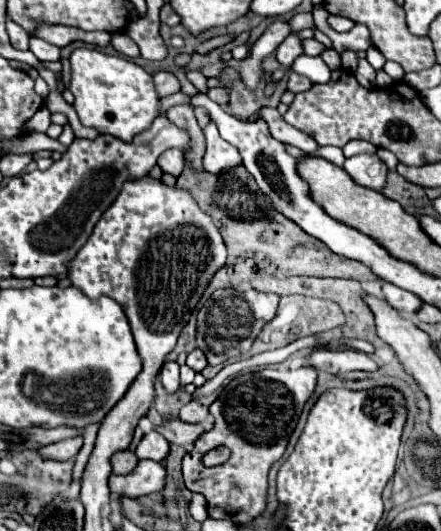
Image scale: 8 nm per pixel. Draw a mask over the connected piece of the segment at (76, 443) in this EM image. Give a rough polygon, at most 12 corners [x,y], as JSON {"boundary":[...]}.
{"boundary":[[83,437],[37,449],[43,459],[67,461],[77,455]]}

